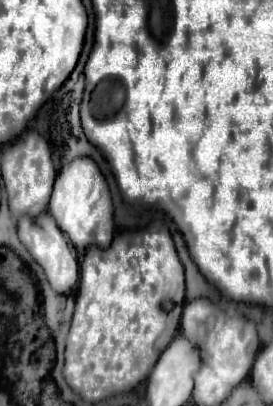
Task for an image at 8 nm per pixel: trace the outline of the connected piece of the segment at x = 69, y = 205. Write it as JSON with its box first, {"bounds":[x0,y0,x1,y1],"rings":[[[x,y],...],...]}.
{"bounds":[48,157,114,251],"rings":[[[78,157],[70,161],[56,177],[54,191],[50,197],[48,213],[54,215],[62,231],[70,237],[78,251],[84,251],[90,245],[108,247],[114,237],[114,215],[112,199],[104,175],[90,157]]]}

